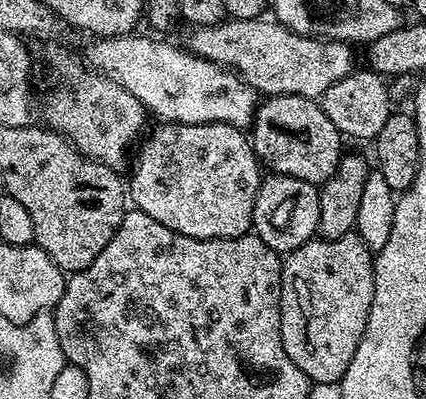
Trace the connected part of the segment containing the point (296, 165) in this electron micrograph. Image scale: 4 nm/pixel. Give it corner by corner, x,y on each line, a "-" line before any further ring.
297,95
268,96
263,106
260,104
254,110
253,122
255,126
249,129
251,148
255,150
255,156
264,166
268,165
271,173
289,175
293,179
305,179
305,183
316,187
322,187
327,180
337,171
338,163
345,153
345,138
337,127
333,127
333,119
325,115
322,104
310,97
298,97

